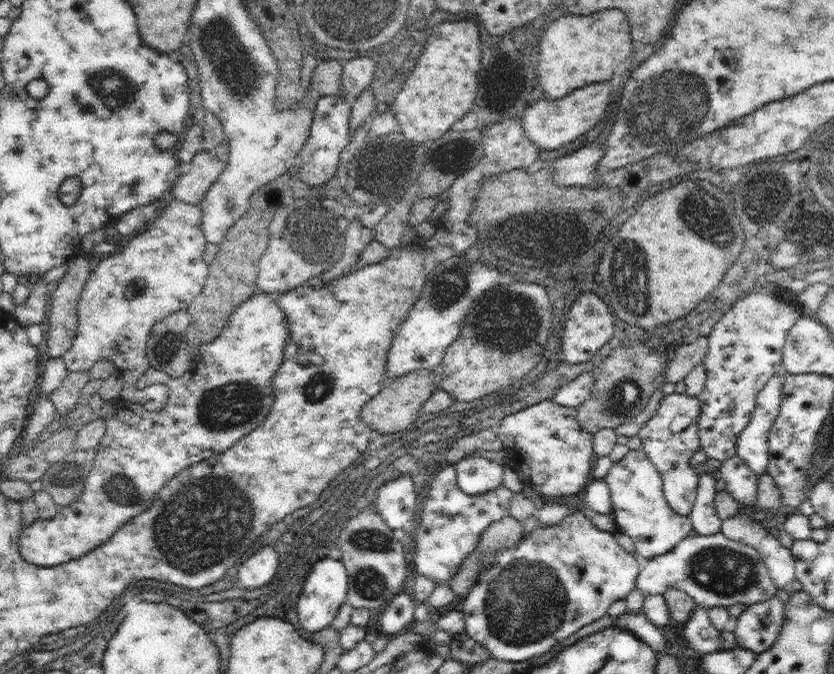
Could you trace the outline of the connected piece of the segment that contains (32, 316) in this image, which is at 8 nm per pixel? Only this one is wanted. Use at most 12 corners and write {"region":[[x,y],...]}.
{"region":[[39,277],[28,300],[15,306],[13,319],[42,324],[51,285]]}

